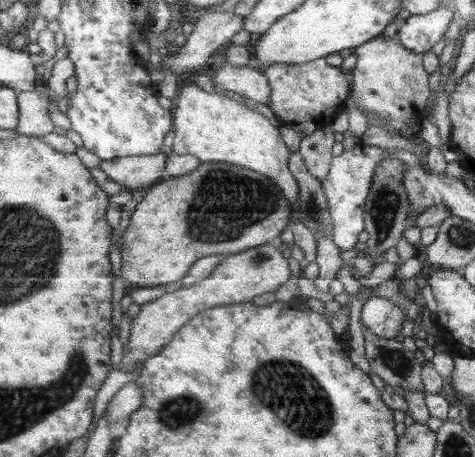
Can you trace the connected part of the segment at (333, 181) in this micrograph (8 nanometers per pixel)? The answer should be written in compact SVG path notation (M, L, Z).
M358 142L354 147L343 149L340 155L331 159L329 171L324 180L320 180L320 189L328 202L332 220L331 240L345 256L353 254L353 247L358 242L356 237L363 229L363 209L370 188L372 174L379 161L385 157L384 150Z

